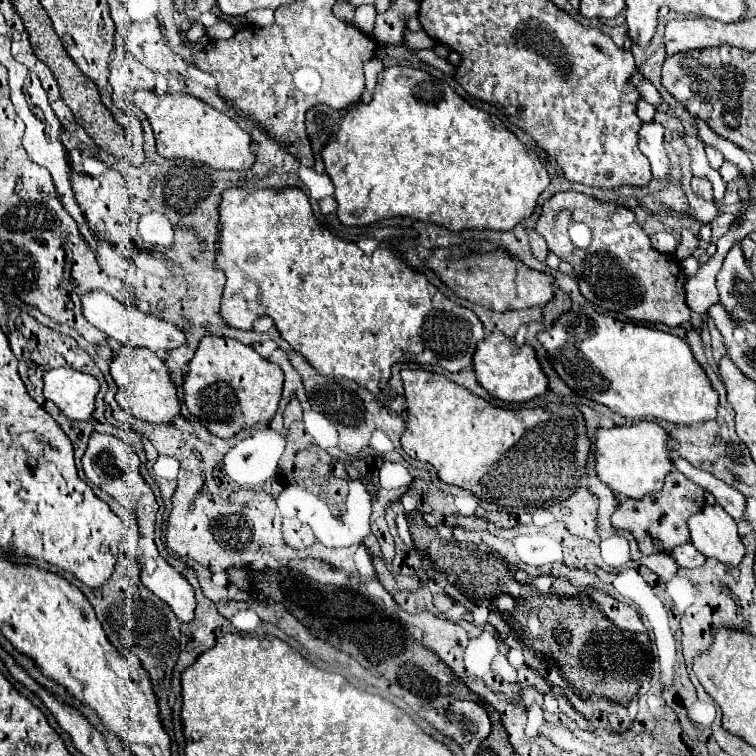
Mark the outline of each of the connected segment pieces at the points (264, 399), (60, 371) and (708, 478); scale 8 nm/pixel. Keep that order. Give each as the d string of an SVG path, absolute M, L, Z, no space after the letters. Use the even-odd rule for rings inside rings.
M204 336L188 364L182 388L188 412L202 420L210 434L232 438L232 434L244 428L274 418L282 396L282 384L284 374L280 366L260 358L252 346L232 338Z
M52 368L44 374L42 392L46 400L52 400L68 418L90 420L98 388L96 378L90 374L72 368Z
M672 456L672 458L674 458L674 466L676 466L678 472L682 472L686 478L694 480L698 486L702 486L702 488L708 490L710 494L714 494L716 502L718 502L736 522L740 522L740 518L742 518L742 514L744 514L744 508L742 508L742 506L744 506L744 500L746 500L746 498L744 498L736 488L732 488L732 486L728 486L726 482L718 480L718 478L712 476L710 472L692 468L692 466L688 464L688 460L684 460L684 458L680 458L680 456Z

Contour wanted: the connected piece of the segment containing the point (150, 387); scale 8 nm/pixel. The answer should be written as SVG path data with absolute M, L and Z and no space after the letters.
M124 344L110 360L110 374L118 386L116 400L132 416L152 424L170 424L176 416L180 416L180 400L174 384L170 382L170 372L164 360L160 360L154 352L146 348L128 348Z

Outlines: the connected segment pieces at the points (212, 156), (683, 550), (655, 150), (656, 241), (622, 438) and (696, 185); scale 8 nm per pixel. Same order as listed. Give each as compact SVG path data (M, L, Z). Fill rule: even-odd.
M134 92L130 98L136 108L140 108L156 138L156 150L164 158L180 158L180 160L196 160L202 164L210 164L216 170L248 170L254 164L254 154L250 150L250 134L244 132L230 116L218 112L210 104L186 96L186 94L164 94L158 96L154 92Z
M686 542L686 544L678 546L678 548L672 548L670 550L670 556L682 568L698 568L698 566L702 566L706 562L706 558L690 542Z
M658 122L644 124L640 128L640 150L648 156L652 176L658 180L670 178L670 160L664 150L664 126Z
M658 232L658 234L650 236L650 244L654 250L658 250L662 254L670 254L676 250L676 240L670 232Z
M640 420L630 426L598 428L594 444L594 470L618 498L642 498L648 492L658 492L662 490L664 476L674 470L668 456L670 436L656 422Z
M692 178L692 190L702 196L704 200L714 200L712 196L712 184L708 180L700 180L700 178Z

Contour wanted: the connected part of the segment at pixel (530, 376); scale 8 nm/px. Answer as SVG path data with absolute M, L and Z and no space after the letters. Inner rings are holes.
M494 332L486 336L474 352L474 374L478 384L498 400L504 402L526 402L542 396L548 390L548 380L536 360L536 352L530 344L516 346L514 340Z

